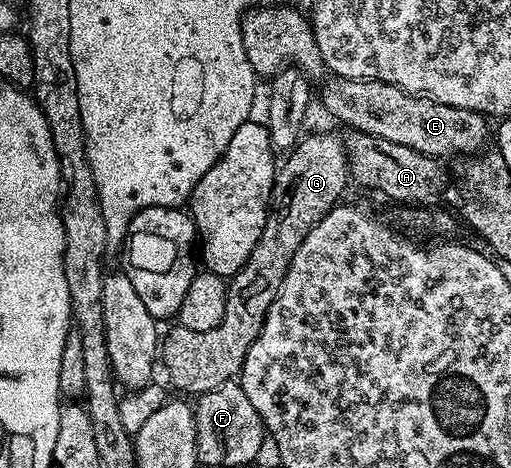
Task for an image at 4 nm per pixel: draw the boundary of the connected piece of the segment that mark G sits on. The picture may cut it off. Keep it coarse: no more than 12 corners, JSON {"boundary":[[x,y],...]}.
{"boundary":[[306,133],[227,282],[219,328],[159,346],[190,396],[234,381],[299,244],[350,185],[344,137]]}

